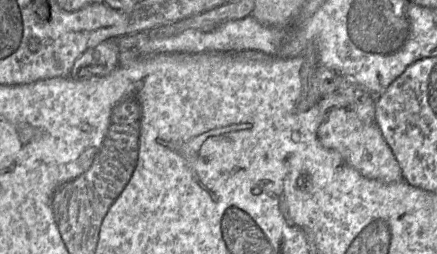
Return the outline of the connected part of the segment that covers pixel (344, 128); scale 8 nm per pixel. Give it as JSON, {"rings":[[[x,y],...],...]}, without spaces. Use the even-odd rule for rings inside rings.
{"rings":[[[346,108],[331,110],[320,124],[317,137],[323,147],[337,151],[361,175],[385,183],[404,180],[403,173],[392,150],[376,124],[365,123],[355,112]]]}

